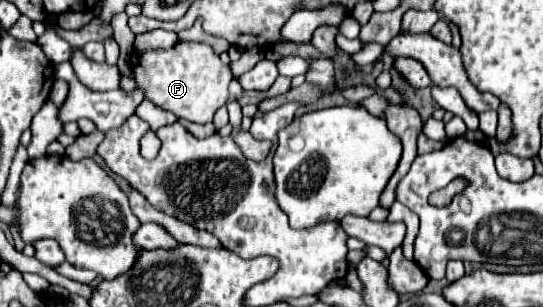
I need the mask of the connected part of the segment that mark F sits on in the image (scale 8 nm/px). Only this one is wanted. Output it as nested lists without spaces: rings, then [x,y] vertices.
[[[177,42],[167,50],[133,50],[129,54],[129,62],[143,96],[155,106],[173,112],[177,118],[207,124],[213,120],[213,114],[227,104],[229,84],[233,80],[231,66],[223,64],[219,54],[215,54],[207,44]]]

